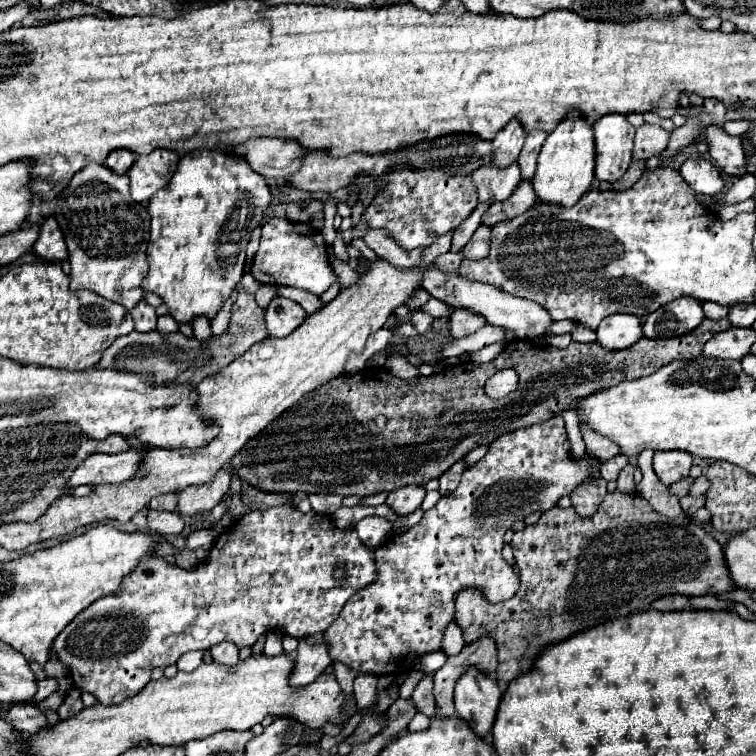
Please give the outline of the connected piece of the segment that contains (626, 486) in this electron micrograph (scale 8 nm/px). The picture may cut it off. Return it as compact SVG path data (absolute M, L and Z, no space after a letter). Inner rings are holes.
M629 463L621 469L619 477L617 477L617 491L621 493L635 493L635 481L633 481L633 471L635 471L637 463Z

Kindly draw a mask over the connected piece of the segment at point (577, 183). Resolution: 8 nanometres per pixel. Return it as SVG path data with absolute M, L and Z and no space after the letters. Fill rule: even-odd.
M569 111L567 119L559 121L553 133L547 135L537 161L537 173L533 177L533 187L543 203L557 203L571 207L579 197L589 191L595 177L595 139L593 123L579 115L579 111Z

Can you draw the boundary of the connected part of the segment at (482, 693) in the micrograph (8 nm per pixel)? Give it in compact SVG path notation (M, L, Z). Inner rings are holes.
M469 667L455 683L455 707L473 731L483 737L495 721L501 689L493 677L477 667Z

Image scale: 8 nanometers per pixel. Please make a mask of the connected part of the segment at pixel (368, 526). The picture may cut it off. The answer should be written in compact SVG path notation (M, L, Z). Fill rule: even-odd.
M365 517L355 525L355 531L361 543L365 543L369 549L375 549L391 537L391 523L381 517Z

